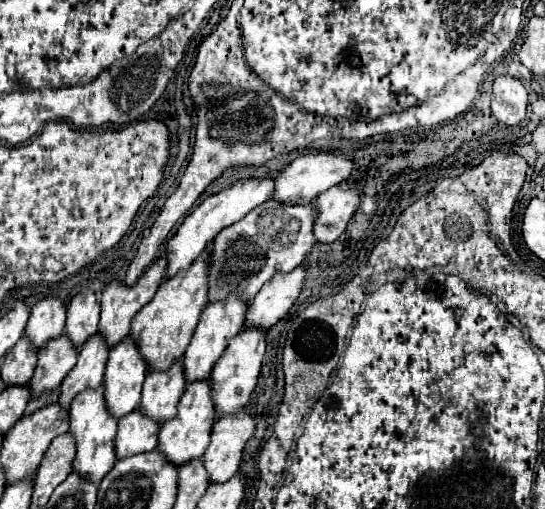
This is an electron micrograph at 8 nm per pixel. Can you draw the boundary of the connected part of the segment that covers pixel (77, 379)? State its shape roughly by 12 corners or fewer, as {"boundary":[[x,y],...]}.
{"boundary":[[95,333],[61,383],[63,411],[85,389],[103,383],[109,347]]}

